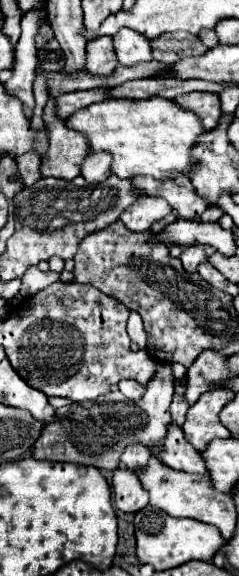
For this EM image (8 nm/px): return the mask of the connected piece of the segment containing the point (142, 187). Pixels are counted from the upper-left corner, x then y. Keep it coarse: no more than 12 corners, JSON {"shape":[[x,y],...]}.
{"shape":[[132,177],[142,195],[166,199],[182,219],[198,219],[204,199],[188,177]]}

